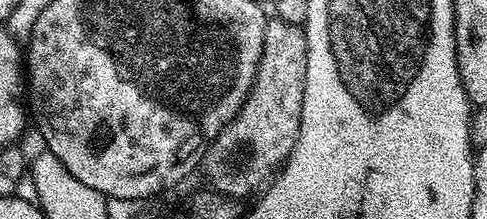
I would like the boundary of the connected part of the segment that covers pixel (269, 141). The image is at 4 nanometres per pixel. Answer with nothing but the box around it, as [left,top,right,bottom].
[204,19,308,199]

